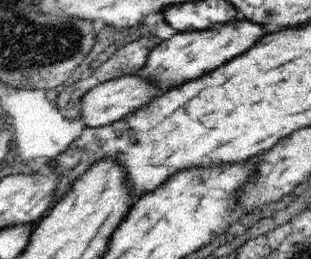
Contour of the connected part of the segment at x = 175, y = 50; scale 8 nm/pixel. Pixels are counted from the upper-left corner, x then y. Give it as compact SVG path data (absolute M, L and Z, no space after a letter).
M232 19L230 23L226 23L220 29L176 33L176 35L172 35L172 39L162 41L160 45L156 45L150 51L150 55L146 59L146 69L148 69L146 79L150 79L158 89L178 87L178 85L182 85L182 83L186 83L190 79L202 77L202 75L210 73L212 69L224 65L226 61L242 55L262 35L264 35L264 27L262 25L250 23L250 21L242 21L242 19Z

